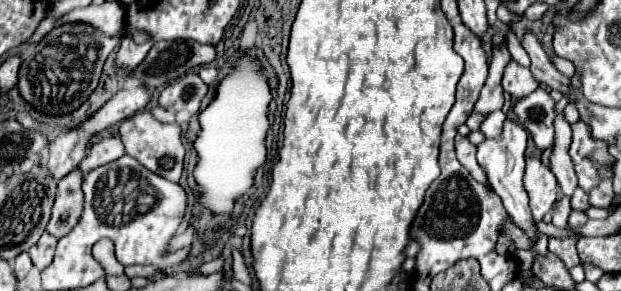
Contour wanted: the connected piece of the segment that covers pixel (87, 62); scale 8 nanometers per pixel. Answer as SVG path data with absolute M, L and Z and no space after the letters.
M72 22L56 26L36 46L20 46L22 66L18 76L18 88L24 100L48 114L68 114L76 110L98 86L102 66L108 54L120 46L124 30L114 36L106 36L94 26L84 22Z

